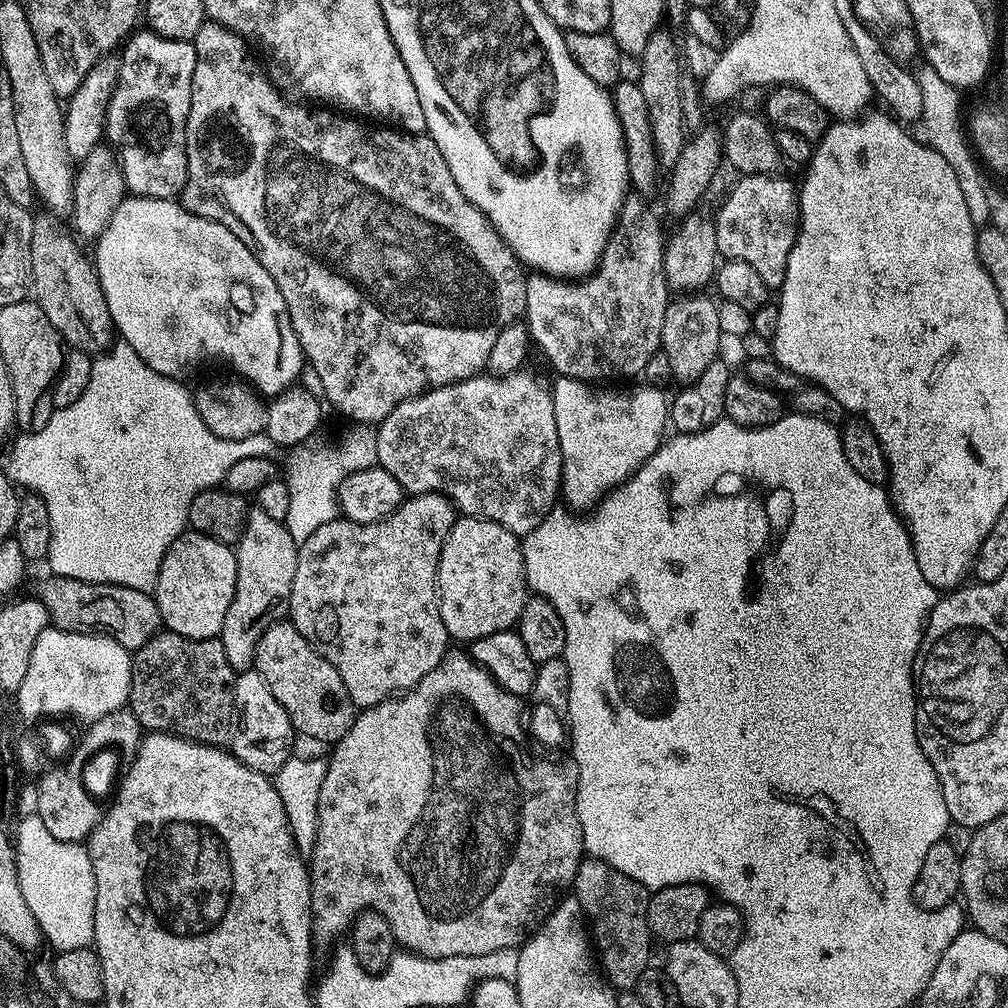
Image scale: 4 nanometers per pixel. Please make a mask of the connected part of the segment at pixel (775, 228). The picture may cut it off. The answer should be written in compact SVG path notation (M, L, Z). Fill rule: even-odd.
M783 175L740 176L737 184L728 192L720 213L715 213L716 250L721 257L730 260L741 260L750 266L766 282L769 290L778 290L784 285L786 278L786 262L790 258L790 250L800 233L800 197L797 185L783 180Z

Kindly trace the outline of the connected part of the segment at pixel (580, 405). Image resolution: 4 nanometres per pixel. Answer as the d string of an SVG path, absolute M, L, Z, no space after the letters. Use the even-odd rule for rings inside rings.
M557 375L556 385L551 385L554 402L554 422L558 422L558 442L562 450L560 490L562 500L572 510L595 509L596 505L620 484L625 484L646 461L660 449L666 439L664 427L670 424L670 400L659 387L641 386L625 392L611 392L608 386L593 386L587 380L575 380Z

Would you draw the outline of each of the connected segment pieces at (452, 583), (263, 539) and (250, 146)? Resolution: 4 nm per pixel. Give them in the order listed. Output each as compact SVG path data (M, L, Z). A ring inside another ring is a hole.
M461 515L452 523L450 534L446 534L446 542L442 546L436 591L440 594L442 622L453 641L471 642L478 638L486 638L495 632L515 629L522 614L522 606L530 595L528 582L524 578L521 537L515 536L513 532L493 520Z
M253 507L249 511L240 543L235 545L234 551L234 602L230 602L230 610L226 610L226 622L222 622L218 639L226 650L230 666L237 670L248 670L256 663L256 647L262 634L266 634L272 624L288 616L298 546L294 538L290 538L288 528L283 522L269 518L262 509Z
M203 24L194 43L196 65L192 79L190 114L186 118L188 177L182 193L182 203L186 210L229 228L251 250L254 258L262 262L266 274L274 278L286 302L286 310L290 314L290 322L294 326L294 334L304 352L305 361L320 379L319 391L323 399L327 403L329 400L342 415L349 416L352 419L349 421L360 426L376 426L399 404L422 395L430 388L457 384L472 376L481 375L498 334L525 315L528 276L525 265L521 264L510 246L494 230L491 222L472 205L466 194L462 194L462 190L458 190L458 182L454 182L454 174L450 174L450 166L446 166L446 158L442 158L442 150L438 150L432 137L397 130L392 126L373 126L340 110L329 110L324 106L303 108L302 105L287 100L268 81L267 74L256 65L255 58L248 53L249 45L244 37L221 24Z

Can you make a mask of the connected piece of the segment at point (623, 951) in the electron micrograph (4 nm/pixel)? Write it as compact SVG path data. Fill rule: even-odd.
M581 860L574 881L574 895L584 912L599 967L616 990L635 989L638 974L650 966L654 937L648 925L649 889L622 874L605 860Z

